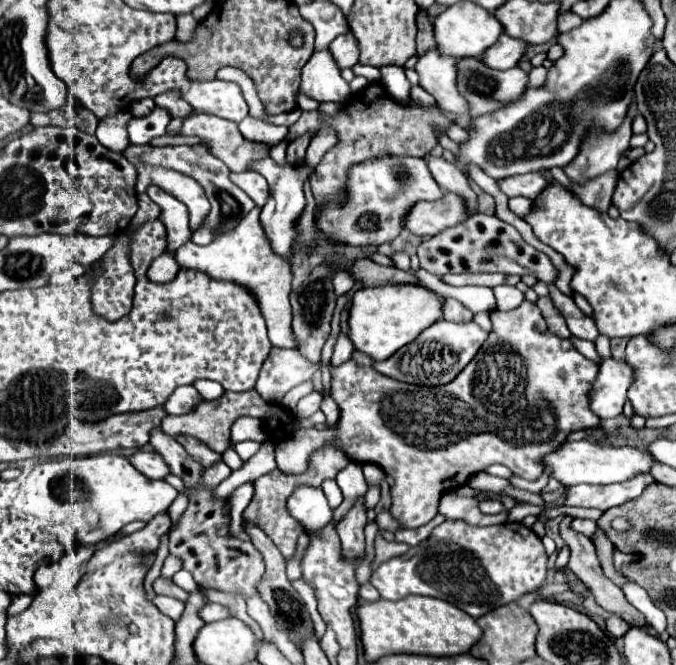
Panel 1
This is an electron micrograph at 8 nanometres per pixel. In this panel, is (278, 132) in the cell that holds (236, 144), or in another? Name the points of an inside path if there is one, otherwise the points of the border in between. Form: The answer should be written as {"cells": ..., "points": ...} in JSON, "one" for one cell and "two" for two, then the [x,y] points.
{"cells":"two","points":[[237,124],[240,133],[242,133],[242,135],[246,137],[247,140],[257,141],[263,144],[273,146]]}

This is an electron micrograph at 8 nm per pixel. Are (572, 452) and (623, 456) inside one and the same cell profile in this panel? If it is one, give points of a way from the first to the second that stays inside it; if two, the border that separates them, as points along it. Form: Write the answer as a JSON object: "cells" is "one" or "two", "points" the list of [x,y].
{"cells":"one","points":[[597,457]]}

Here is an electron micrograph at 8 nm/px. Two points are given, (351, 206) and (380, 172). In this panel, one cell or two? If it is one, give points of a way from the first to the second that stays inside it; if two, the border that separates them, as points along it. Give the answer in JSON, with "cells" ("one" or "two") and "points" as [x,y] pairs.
{"cells":"one","points":[[364,189]]}

